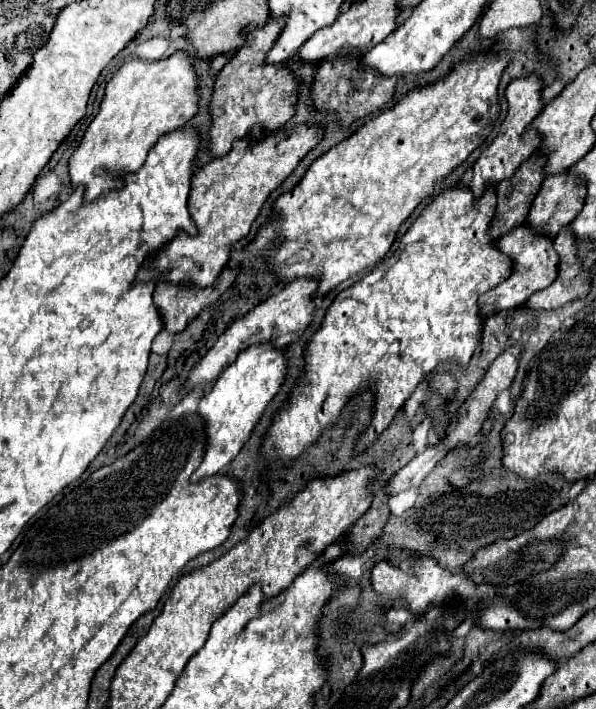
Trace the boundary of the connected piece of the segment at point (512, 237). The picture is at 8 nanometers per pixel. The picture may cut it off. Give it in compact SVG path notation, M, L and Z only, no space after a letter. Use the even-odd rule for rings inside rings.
M519 226L511 234L505 234L503 238L499 238L495 246L501 254L505 254L511 260L513 266L511 266L511 274L509 274L507 280L503 280L497 288L493 288L479 297L478 302L483 316L519 308L519 306L523 306L523 302L533 292L539 292L539 290L547 288L555 280L555 262L557 262L557 258L555 258L555 252L553 252L553 242L535 242L535 238L531 238L531 234L527 234L527 230L523 230L523 226ZM493 296L497 297L495 304L485 304Z

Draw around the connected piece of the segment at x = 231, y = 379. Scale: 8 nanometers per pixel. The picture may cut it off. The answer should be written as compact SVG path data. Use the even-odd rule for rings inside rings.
M253 346L251 350L243 350L237 360L219 374L213 388L201 398L197 406L197 416L205 426L205 450L199 468L191 476L191 482L199 482L207 476L223 472L225 466L239 454L263 410L279 392L285 374L285 356L273 346Z

